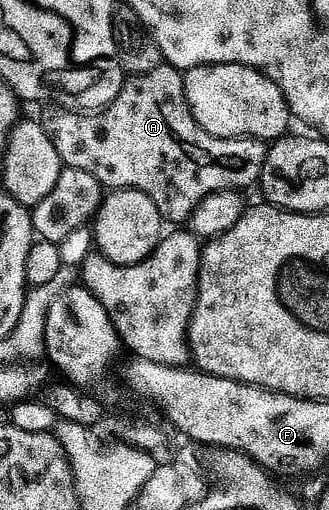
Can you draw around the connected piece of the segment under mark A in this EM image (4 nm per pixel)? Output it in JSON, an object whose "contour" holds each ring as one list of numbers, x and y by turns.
{"contour":[[162,63,151,71,146,73,138,73,130,76,122,87,119,96,112,103,100,111,57,111,50,121,47,121,49,130,49,138,55,143,55,147,59,151,62,162,70,169,78,169,79,171,87,171,91,175,95,175,95,179,99,179,102,186,108,187,110,190,119,189,138,189,143,191,157,205,157,210,161,212,162,218,166,222,169,221,185,221,188,222,192,218,193,212,199,207,199,203,203,203,203,199,207,199,207,195,215,195,224,189,236,189,238,191,248,190,248,185,256,186,261,180,261,172,265,166,265,155,267,152,266,142,256,139,246,139,243,137,232,137,231,139,223,139,211,135,207,131,203,131,203,127,199,127,199,123,193,117,193,111,189,108,187,99,185,98,185,78,182,70,173,68,168,63]]}

